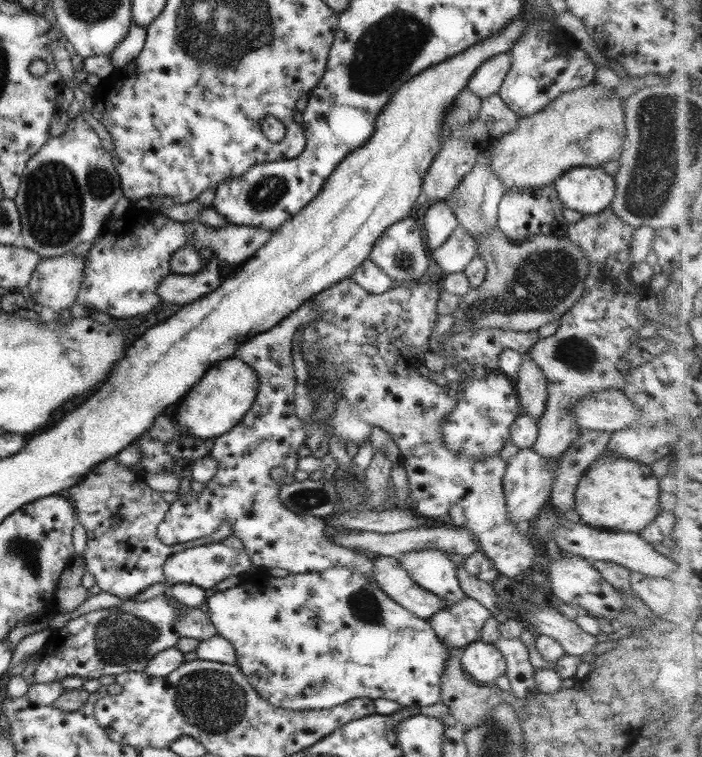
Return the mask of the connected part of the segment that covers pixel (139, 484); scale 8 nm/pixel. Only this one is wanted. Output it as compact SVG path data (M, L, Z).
M109 458L99 465L95 465L75 486L68 488L69 496L73 500L77 521L85 529L87 537L86 547L83 551L85 570L89 571L96 582L97 588L107 594L113 594L122 601L132 599L135 594L143 592L152 584L164 584L165 577L162 573L162 564L165 559L173 553L197 545L220 542L220 540L232 535L232 522L224 520L209 535L199 537L184 543L167 546L156 537L157 525L167 514L170 504L163 501L161 493L151 490L143 481L143 475L131 473L125 466L119 465L117 459Z

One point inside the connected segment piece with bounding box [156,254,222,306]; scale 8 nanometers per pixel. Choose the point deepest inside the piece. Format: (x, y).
(174, 289)

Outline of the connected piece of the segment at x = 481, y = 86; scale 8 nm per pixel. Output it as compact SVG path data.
M500 52L486 58L469 76L465 88L481 100L496 92L510 67L508 53Z

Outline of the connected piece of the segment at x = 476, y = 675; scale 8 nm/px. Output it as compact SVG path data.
M479 640L465 646L460 664L463 673L478 685L493 685L496 678L505 675L503 655L492 644Z

